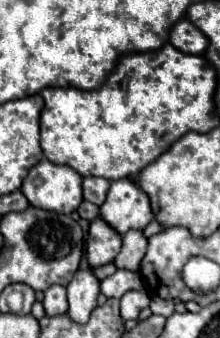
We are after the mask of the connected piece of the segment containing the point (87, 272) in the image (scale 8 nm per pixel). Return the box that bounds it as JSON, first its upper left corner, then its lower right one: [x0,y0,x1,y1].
[68,269,100,321]

